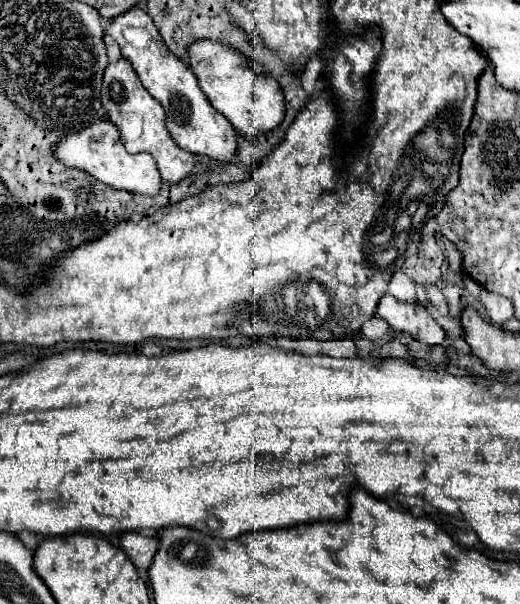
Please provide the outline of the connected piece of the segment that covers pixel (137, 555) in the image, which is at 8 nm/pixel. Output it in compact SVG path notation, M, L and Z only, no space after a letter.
M125 532L121 536L121 548L127 552L137 568L147 570L153 556L159 550L159 536L143 536L139 532Z

